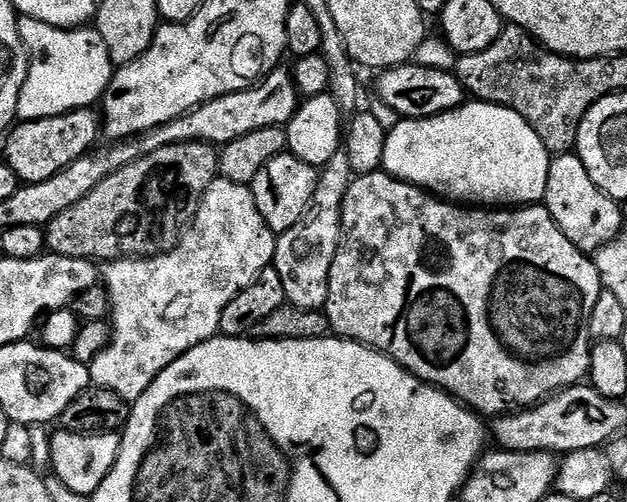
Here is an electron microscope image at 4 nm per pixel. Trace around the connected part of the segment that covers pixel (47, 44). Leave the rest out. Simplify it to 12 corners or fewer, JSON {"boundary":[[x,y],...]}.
{"boundary":[[19,21],[17,117],[92,108],[114,65],[95,27]]}

